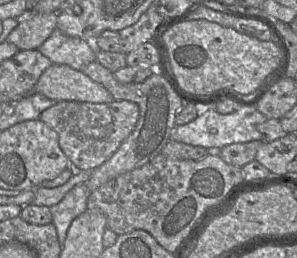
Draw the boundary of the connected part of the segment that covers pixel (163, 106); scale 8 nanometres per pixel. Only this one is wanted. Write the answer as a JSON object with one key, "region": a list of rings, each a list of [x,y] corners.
{"region":[[[96,60],[89,63],[83,69],[83,73],[103,85],[114,100],[131,101],[139,106],[139,118],[132,133],[106,162],[92,170],[86,182],[88,189],[92,192],[117,176],[147,164],[161,154],[164,146],[170,141],[171,131],[176,126],[176,115],[183,104],[169,83],[157,71],[141,83],[124,84],[120,83],[114,73]]]}

